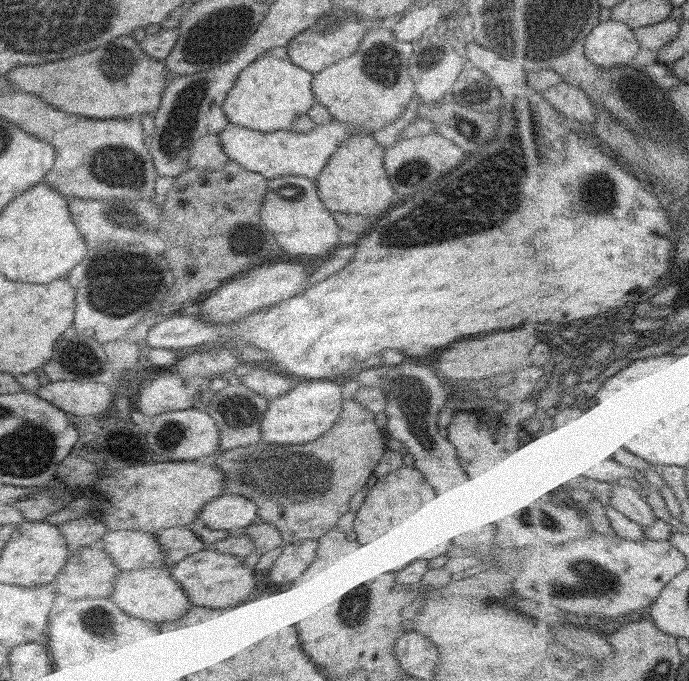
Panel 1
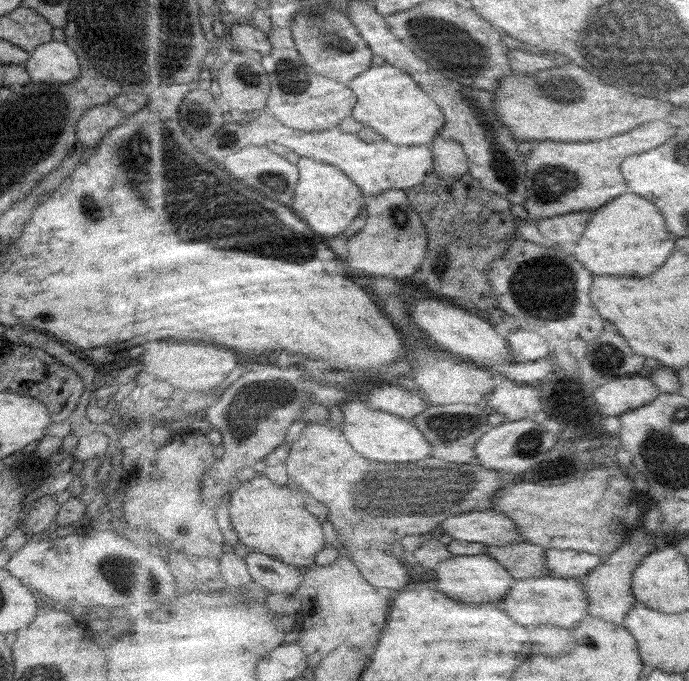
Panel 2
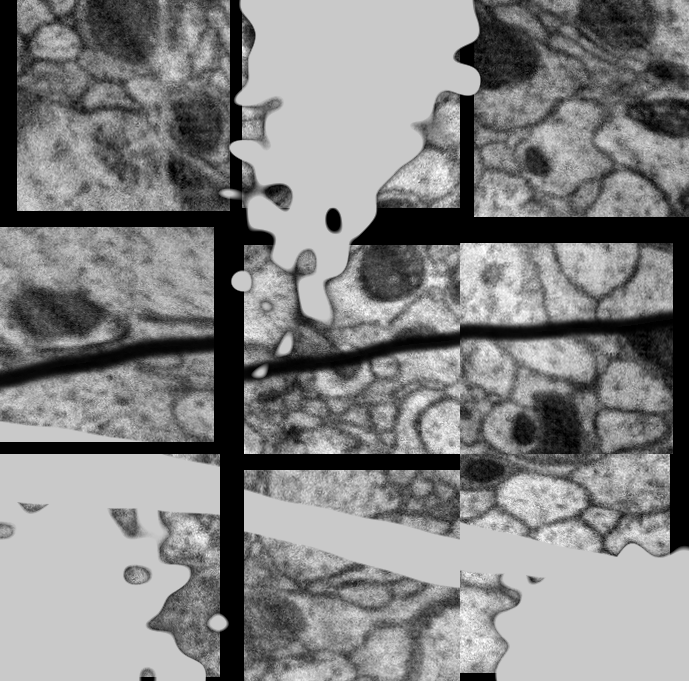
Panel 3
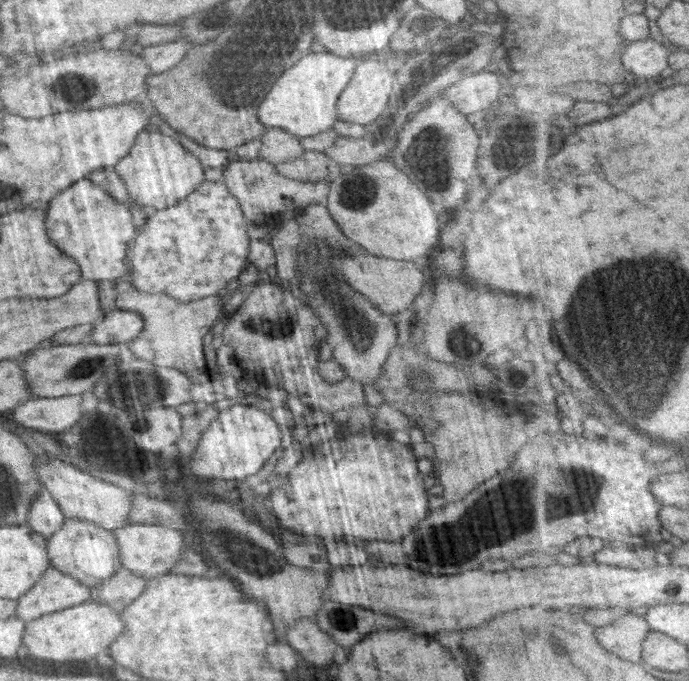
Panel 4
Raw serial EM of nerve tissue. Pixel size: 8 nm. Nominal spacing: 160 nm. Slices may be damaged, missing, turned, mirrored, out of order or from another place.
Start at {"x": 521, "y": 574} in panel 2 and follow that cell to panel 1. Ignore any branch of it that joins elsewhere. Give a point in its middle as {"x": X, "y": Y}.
{"x": 178, "y": 541}

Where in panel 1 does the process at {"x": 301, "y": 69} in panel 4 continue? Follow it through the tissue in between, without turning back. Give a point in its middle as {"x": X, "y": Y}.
{"x": 265, "y": 96}

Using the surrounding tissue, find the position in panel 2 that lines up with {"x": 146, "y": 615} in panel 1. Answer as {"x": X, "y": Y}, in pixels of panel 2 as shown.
{"x": 534, "y": 633}

